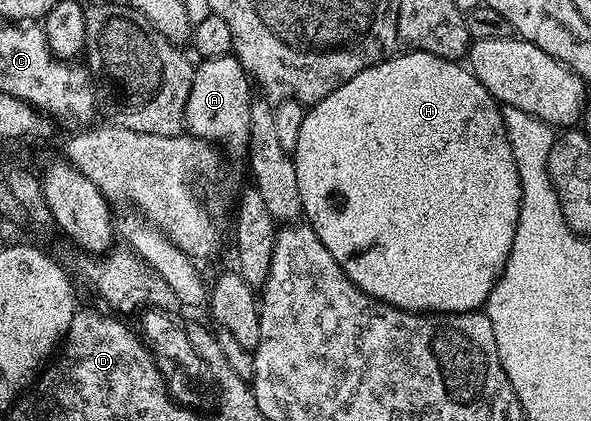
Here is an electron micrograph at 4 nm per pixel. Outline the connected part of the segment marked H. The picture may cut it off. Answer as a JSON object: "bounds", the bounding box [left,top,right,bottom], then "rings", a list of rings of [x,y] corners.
{"bounds":[292,50,522,314],"rings":[[[411,50],[364,68],[364,72],[352,76],[352,80],[340,84],[336,92],[324,96],[324,100],[313,103],[307,109],[304,124],[300,124],[300,140],[296,140],[292,157],[296,164],[296,184],[300,184],[305,221],[316,232],[316,236],[320,236],[320,244],[332,252],[332,260],[340,264],[346,276],[365,294],[387,302],[389,306],[415,312],[468,314],[485,307],[512,252],[522,189],[520,176],[516,172],[516,160],[512,160],[512,144],[508,144],[508,132],[504,128],[502,106],[465,65],[423,50]]]}

